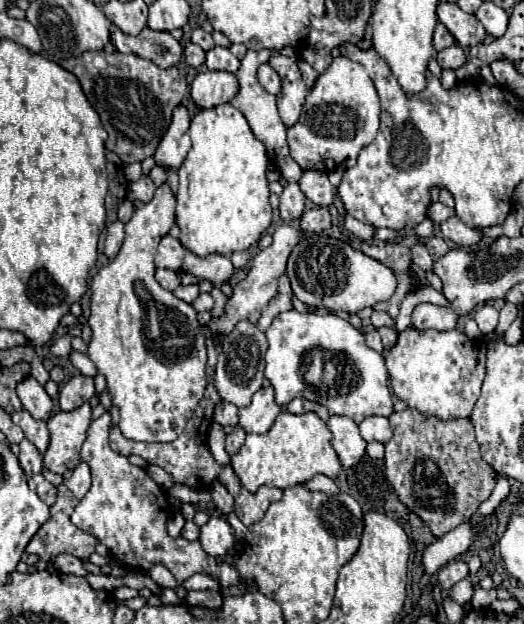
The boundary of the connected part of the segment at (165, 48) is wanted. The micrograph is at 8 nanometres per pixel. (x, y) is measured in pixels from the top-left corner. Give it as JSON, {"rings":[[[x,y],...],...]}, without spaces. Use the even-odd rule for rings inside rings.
{"rings":[[[112,25],[110,41],[120,53],[136,53],[164,69],[174,67],[182,59],[182,45],[166,31],[152,31],[146,27],[136,37],[130,37]]]}

